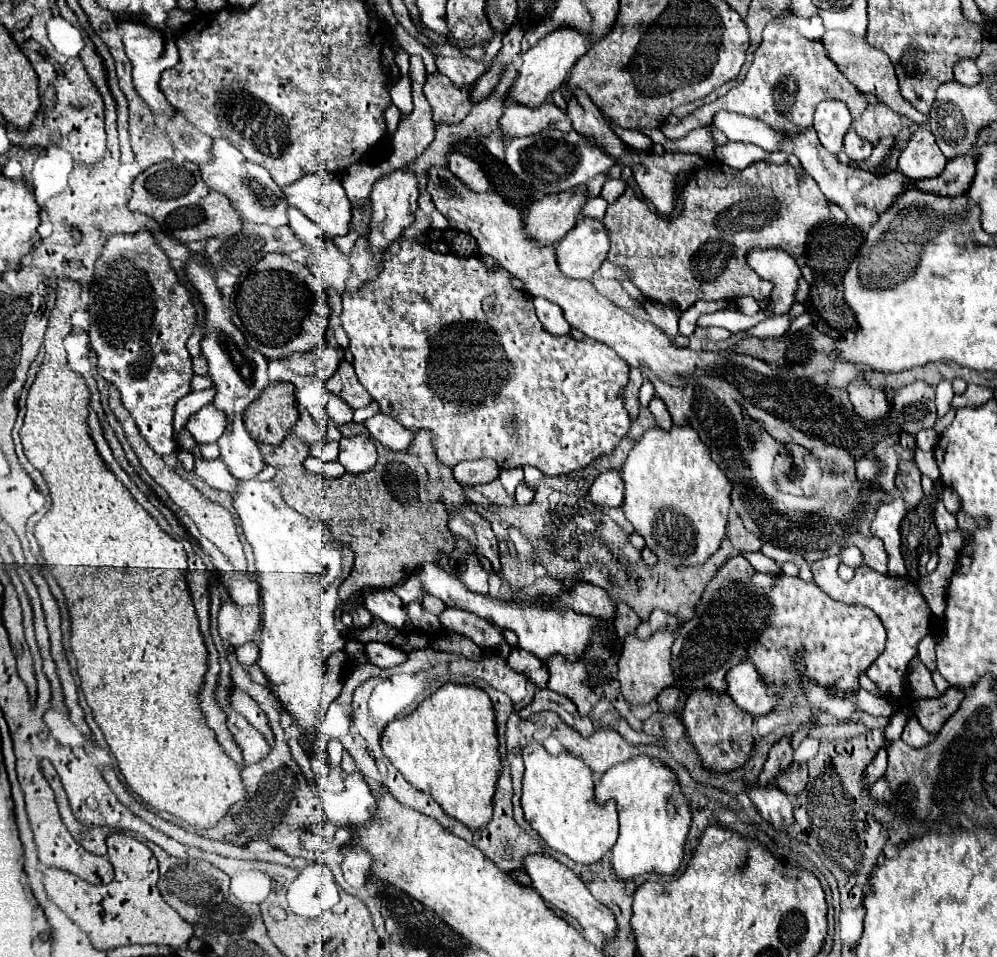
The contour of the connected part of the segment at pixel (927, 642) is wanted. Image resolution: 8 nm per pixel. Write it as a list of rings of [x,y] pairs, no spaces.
[[[929,634],[927,638],[923,638],[923,642],[919,644],[919,660],[931,670],[935,672],[935,638]]]

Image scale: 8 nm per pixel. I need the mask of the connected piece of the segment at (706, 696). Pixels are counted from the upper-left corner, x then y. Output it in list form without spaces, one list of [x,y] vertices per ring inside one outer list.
[[[711,688],[691,690],[683,708],[683,722],[687,728],[687,738],[695,744],[705,768],[713,772],[729,772],[747,762],[753,748],[753,716],[741,710],[727,692],[715,692]]]

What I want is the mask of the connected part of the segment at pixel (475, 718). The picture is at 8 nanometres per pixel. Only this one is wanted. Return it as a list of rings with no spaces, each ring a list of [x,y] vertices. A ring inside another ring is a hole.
[[[443,684],[411,714],[387,724],[381,748],[405,780],[417,790],[431,794],[449,816],[473,830],[483,828],[491,820],[501,756],[495,710],[481,688],[473,684]]]

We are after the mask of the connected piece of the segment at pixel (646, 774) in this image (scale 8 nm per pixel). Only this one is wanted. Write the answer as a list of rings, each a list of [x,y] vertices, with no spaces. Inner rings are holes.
[[[635,756],[627,762],[609,768],[601,782],[595,786],[595,798],[599,802],[615,800],[619,812],[619,838],[613,846],[613,870],[619,878],[633,878],[637,874],[673,874],[685,850],[685,840],[691,828],[691,808],[689,800],[679,794],[679,782],[671,768],[667,768],[659,758]]]

